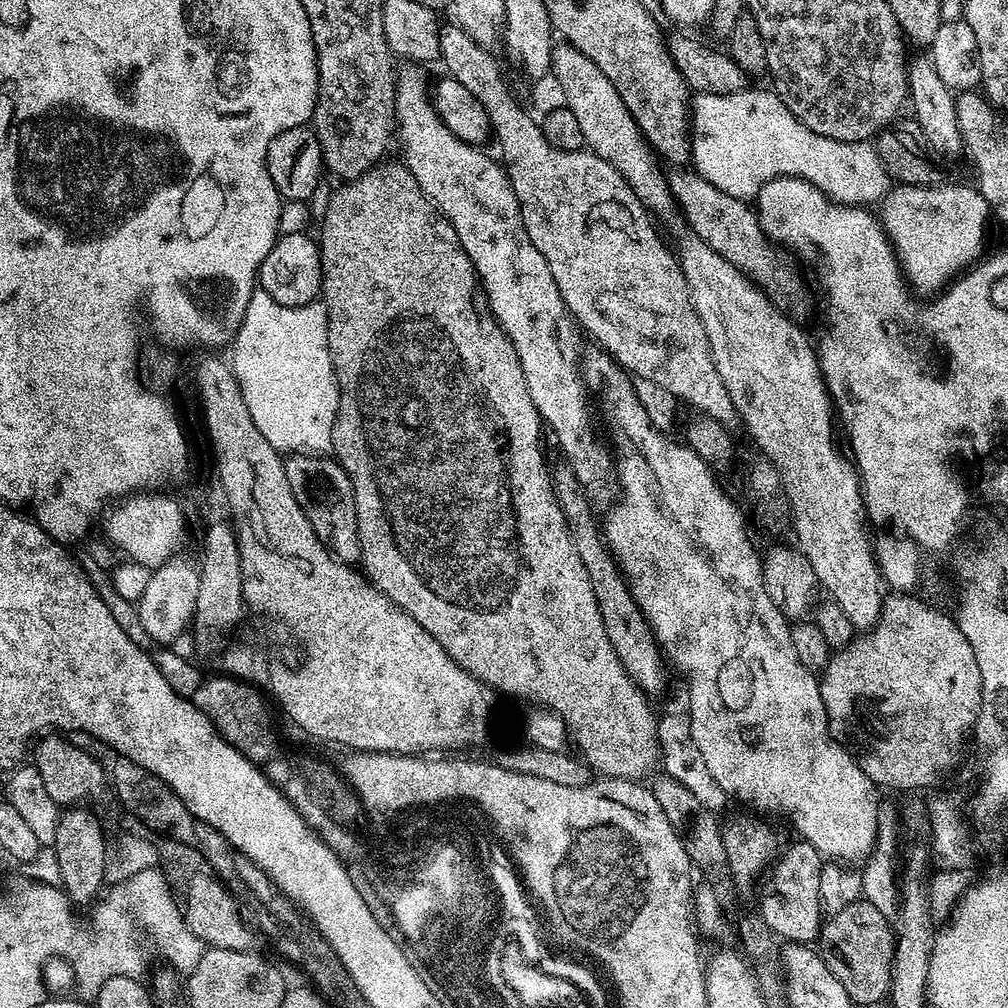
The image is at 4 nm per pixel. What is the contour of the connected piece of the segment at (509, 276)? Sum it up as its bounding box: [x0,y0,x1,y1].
[396,62,614,501]

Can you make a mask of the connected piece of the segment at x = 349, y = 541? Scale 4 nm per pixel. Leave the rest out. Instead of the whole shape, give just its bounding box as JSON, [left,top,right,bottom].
[282,454,360,565]

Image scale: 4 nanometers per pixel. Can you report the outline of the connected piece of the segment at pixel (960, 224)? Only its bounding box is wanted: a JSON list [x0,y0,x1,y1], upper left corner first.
[878,182,990,294]

